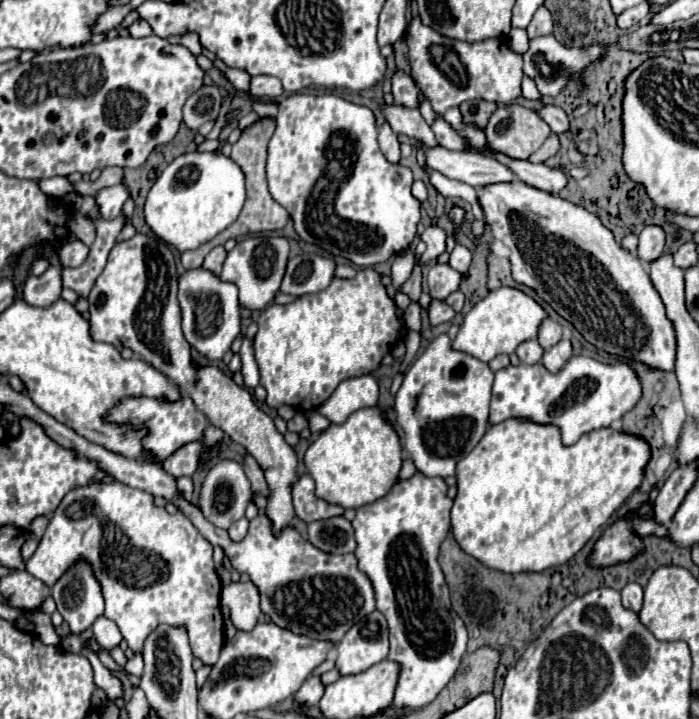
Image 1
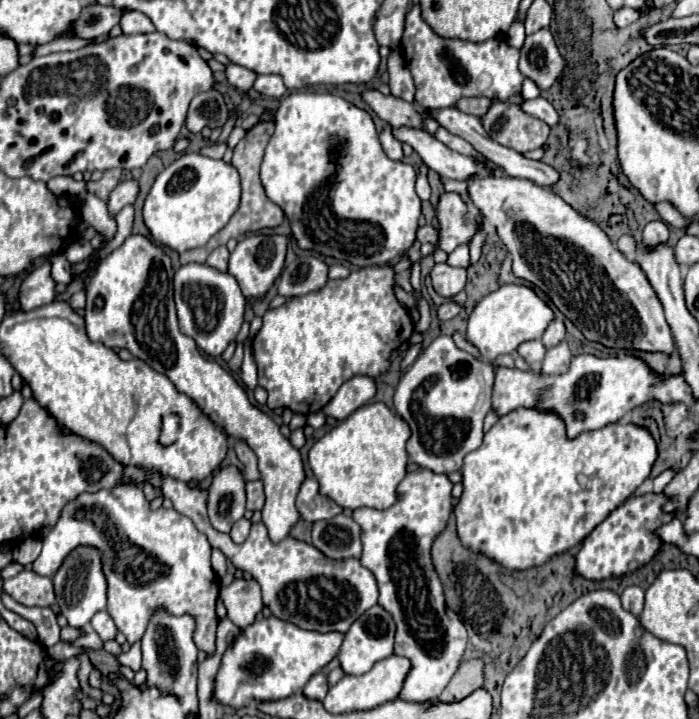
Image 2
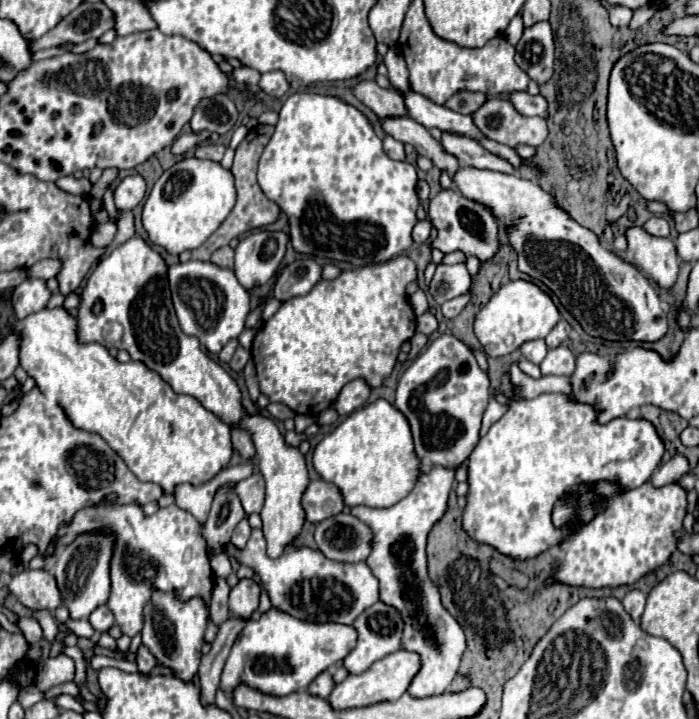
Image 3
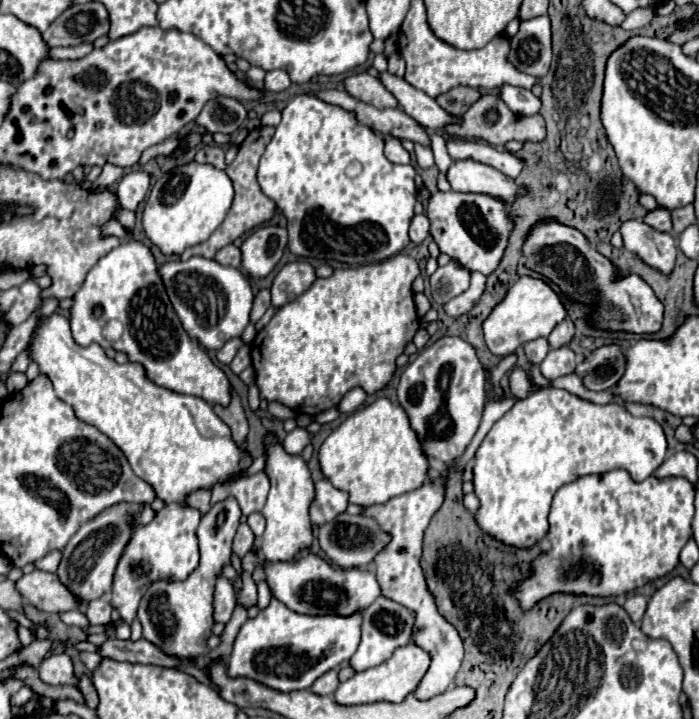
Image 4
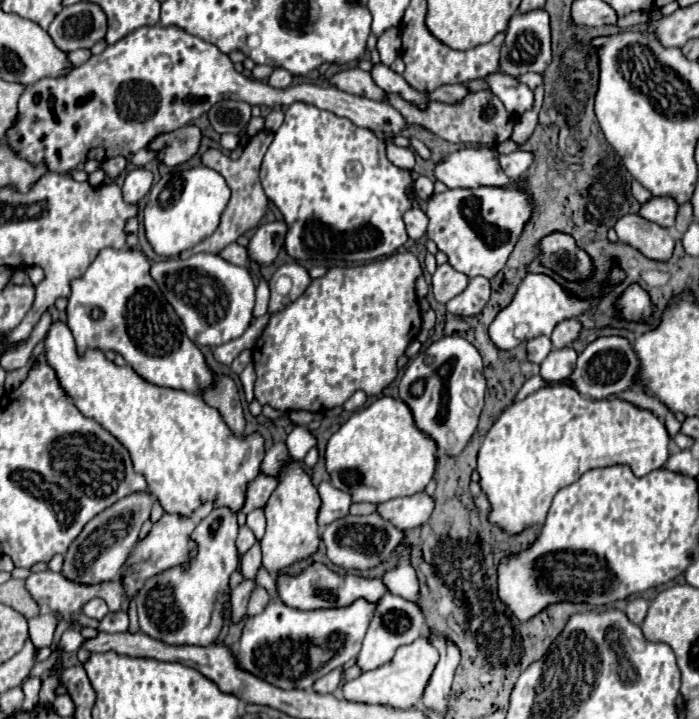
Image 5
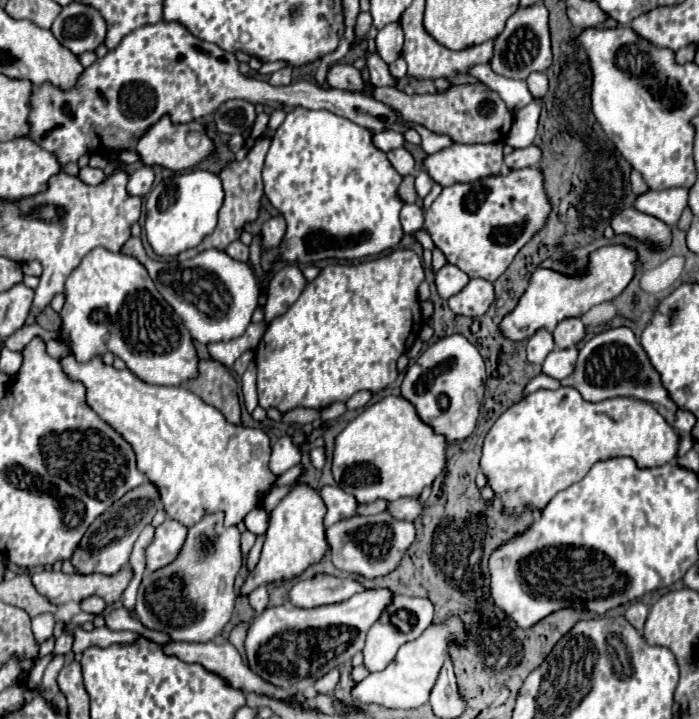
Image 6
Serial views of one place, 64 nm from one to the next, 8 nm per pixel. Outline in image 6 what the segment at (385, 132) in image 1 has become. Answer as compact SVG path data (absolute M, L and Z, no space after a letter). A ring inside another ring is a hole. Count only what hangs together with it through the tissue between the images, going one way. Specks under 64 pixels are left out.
M396 148L396 150L390 150L388 152L388 160L390 164L394 166L394 170L400 174L400 176L406 176L406 174L416 174L416 168L414 168L414 158L408 150L404 148Z

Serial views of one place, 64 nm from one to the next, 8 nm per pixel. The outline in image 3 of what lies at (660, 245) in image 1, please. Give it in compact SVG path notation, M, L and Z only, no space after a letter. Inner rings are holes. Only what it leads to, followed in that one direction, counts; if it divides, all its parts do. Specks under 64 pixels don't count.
M652 216L646 224L644 224L646 232L654 234L654 236L670 236L670 224L664 216Z

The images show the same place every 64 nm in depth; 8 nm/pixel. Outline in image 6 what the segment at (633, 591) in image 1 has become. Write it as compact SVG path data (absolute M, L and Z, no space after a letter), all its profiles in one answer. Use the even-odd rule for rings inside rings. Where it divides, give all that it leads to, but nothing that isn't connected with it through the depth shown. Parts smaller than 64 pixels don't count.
M634 602L634 604L630 604L630 608L626 610L626 620L638 630L638 632L642 632L642 628L644 628L644 622L646 622L646 616L648 616L648 606L644 606L642 602Z

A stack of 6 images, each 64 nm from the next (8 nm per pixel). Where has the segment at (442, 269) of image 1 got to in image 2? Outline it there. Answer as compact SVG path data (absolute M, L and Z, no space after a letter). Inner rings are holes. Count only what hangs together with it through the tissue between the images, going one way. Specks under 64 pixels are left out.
M436 264L432 268L432 286L438 296L452 298L466 288L466 268L454 268L448 264Z

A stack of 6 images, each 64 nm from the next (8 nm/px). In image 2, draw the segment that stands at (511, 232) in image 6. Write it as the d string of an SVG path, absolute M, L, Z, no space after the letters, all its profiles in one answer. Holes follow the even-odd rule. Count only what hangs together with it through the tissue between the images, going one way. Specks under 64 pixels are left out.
M444 192L434 206L434 212L438 218L438 244L422 246L422 252L426 254L432 254L434 248L450 254L456 246L470 244L474 234L482 228L482 224L478 224L480 212L456 192Z

